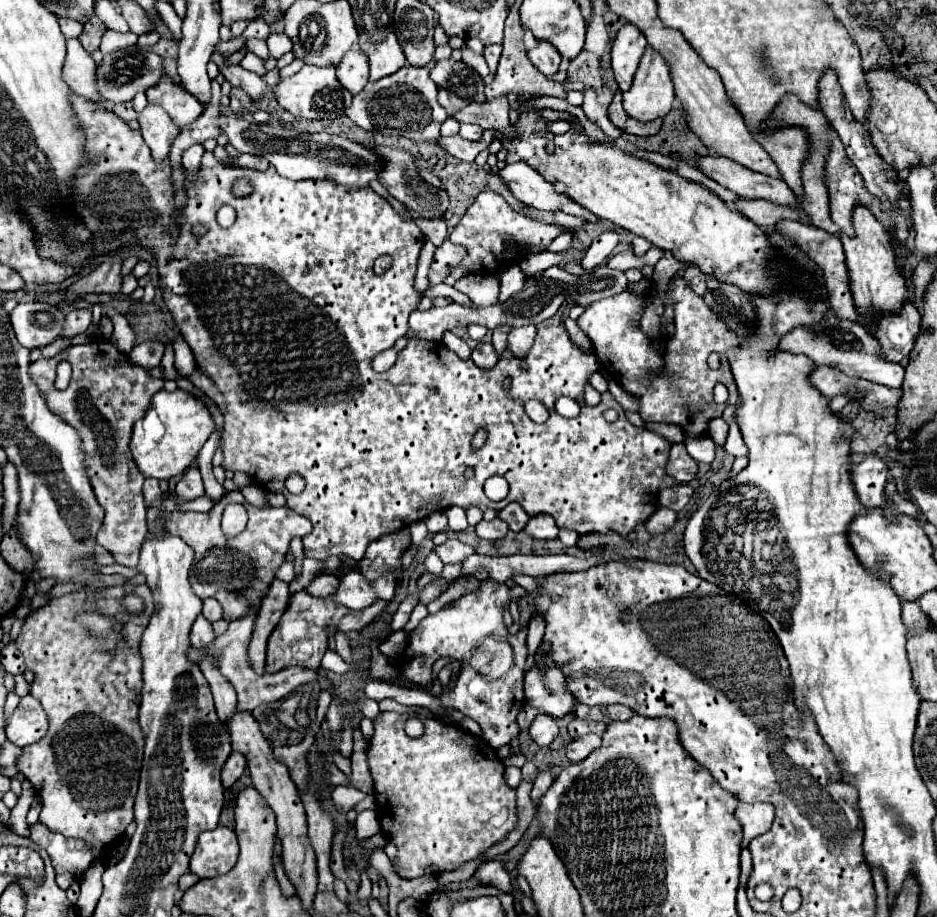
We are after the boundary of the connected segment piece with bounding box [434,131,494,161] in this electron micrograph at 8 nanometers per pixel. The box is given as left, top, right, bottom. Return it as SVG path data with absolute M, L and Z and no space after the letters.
M486 131L482 141L468 141L468 139L462 139L460 135L452 135L452 137L440 137L434 143L444 151L448 151L448 155L460 161L474 161L474 157L482 149L486 149L492 143L492 139L494 139L494 131Z

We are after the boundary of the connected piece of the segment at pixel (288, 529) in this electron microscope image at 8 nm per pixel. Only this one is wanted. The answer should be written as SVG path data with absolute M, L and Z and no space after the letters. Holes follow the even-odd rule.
M232 491L206 513L164 513L164 529L170 535L184 539L196 551L190 567L190 585L198 597L214 597L224 609L224 619L238 619L238 605L252 605L262 601L274 579L274 573L284 563L292 537L304 537L312 531L306 517L296 515L288 507L252 507L240 491ZM228 503L242 503L248 511L248 525L236 537L226 537L220 529L222 509Z

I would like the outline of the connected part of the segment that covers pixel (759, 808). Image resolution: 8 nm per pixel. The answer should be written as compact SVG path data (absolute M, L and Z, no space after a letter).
M738 803L736 809L736 817L740 819L742 827L744 827L744 835L742 835L742 849L746 849L750 845L750 841L756 835L762 835L770 829L772 821L774 821L774 807L770 803Z

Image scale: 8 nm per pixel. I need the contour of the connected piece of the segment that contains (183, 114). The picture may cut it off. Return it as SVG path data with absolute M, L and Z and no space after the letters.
M166 75L160 77L160 81L150 87L150 91L146 91L146 97L150 103L164 107L176 127L184 127L186 123L196 121L202 113L202 105Z

